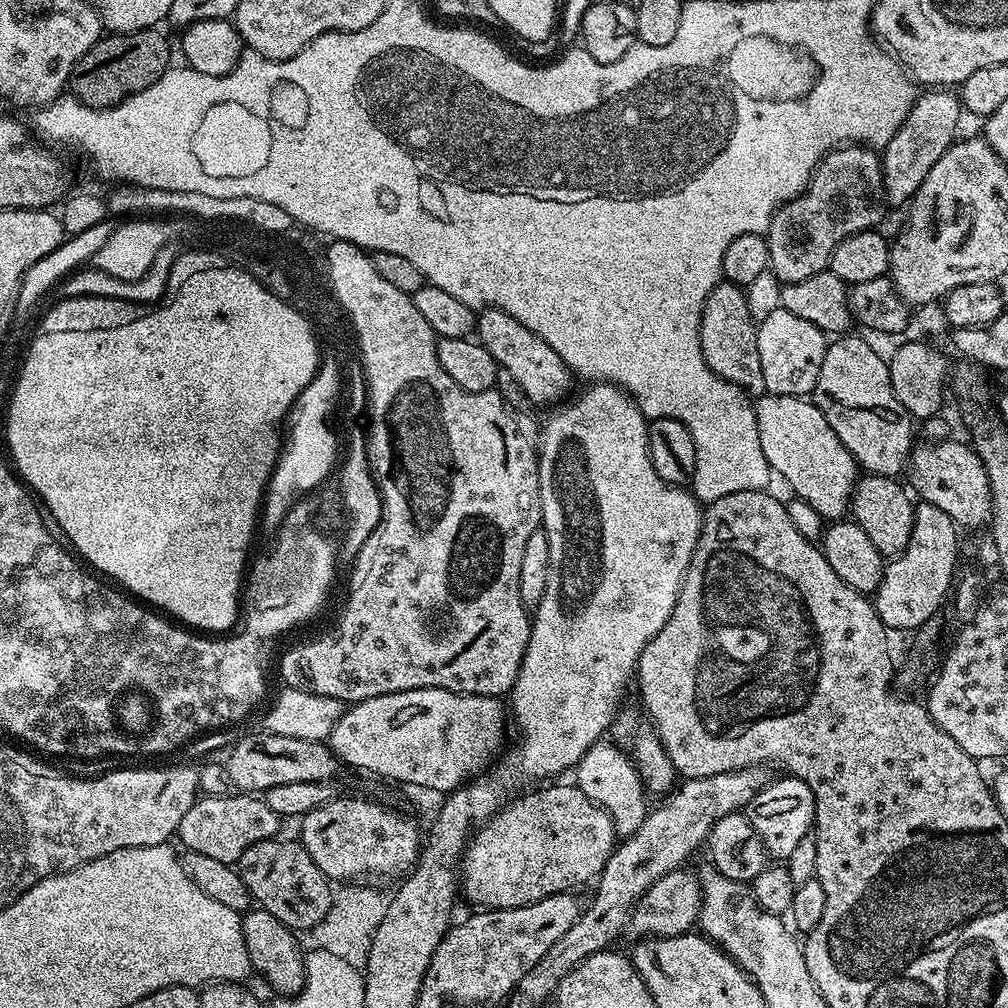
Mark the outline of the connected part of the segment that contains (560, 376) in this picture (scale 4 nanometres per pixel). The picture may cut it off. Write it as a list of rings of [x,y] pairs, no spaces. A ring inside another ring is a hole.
[[[497,308],[483,309],[477,315],[474,332],[479,343],[483,344],[486,350],[490,350],[497,365],[503,371],[504,368],[508,371],[509,378],[534,403],[553,403],[552,405],[555,405],[569,395],[568,387],[571,386],[572,380],[574,381],[573,373],[562,362],[562,358],[558,358],[558,354],[554,354],[554,350],[550,350],[550,346],[546,346],[546,342],[542,342],[542,338],[538,338],[538,334],[534,334],[534,330],[526,330],[526,326],[522,326],[522,322],[510,318],[510,314]]]

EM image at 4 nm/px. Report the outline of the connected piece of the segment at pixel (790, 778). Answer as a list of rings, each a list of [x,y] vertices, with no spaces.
[[[791,774],[781,775],[781,780],[773,779],[751,800],[746,809],[748,821],[762,838],[769,857],[787,858],[793,853],[803,837],[813,831],[816,819],[816,799],[806,782]]]

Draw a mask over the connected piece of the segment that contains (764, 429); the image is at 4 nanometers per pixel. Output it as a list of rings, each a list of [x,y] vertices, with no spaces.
[[[763,395],[755,401],[756,421],[760,427],[760,445],[763,448],[764,457],[768,459],[768,467],[776,472],[793,488],[795,495],[804,500],[825,521],[835,522],[843,520],[849,515],[852,503],[852,491],[856,488],[858,479],[858,465],[855,458],[842,446],[838,434],[830,430],[822,410],[811,399],[803,396],[770,396]]]

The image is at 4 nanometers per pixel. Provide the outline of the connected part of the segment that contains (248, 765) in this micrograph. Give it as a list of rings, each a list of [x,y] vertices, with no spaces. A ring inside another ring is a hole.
[[[257,730],[253,736],[242,735],[231,745],[226,767],[235,789],[244,794],[262,794],[270,786],[282,786],[282,782],[328,782],[336,772],[338,758],[327,743],[306,738],[282,738],[282,734]]]

